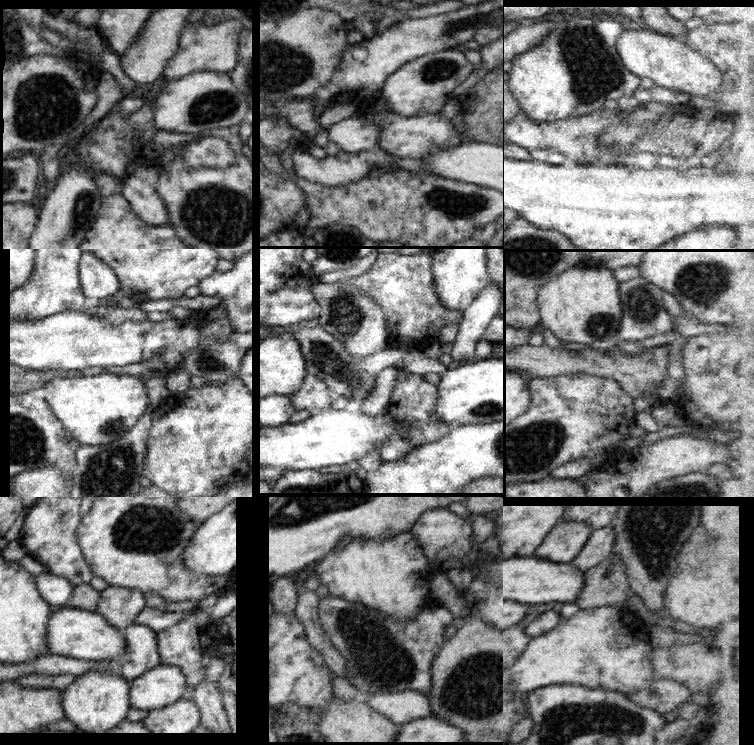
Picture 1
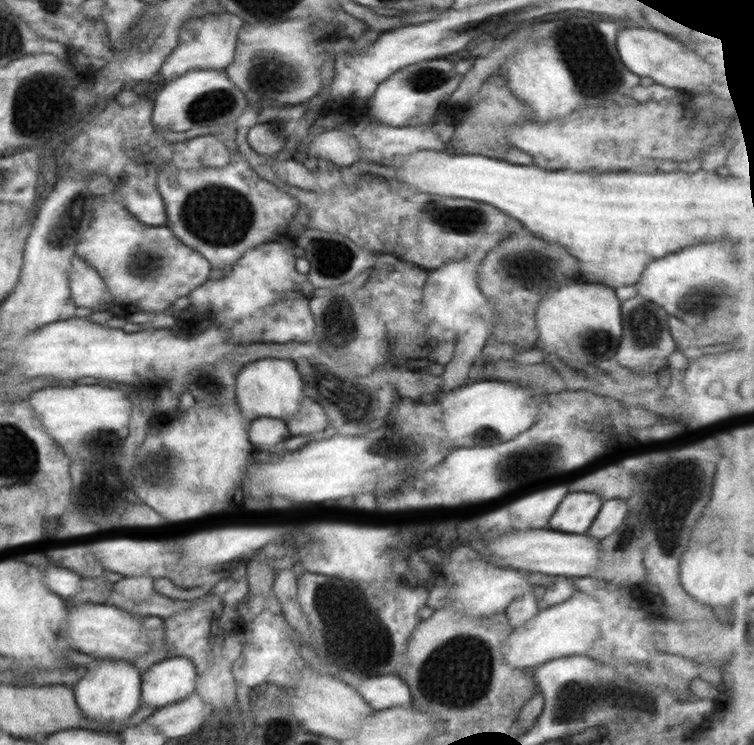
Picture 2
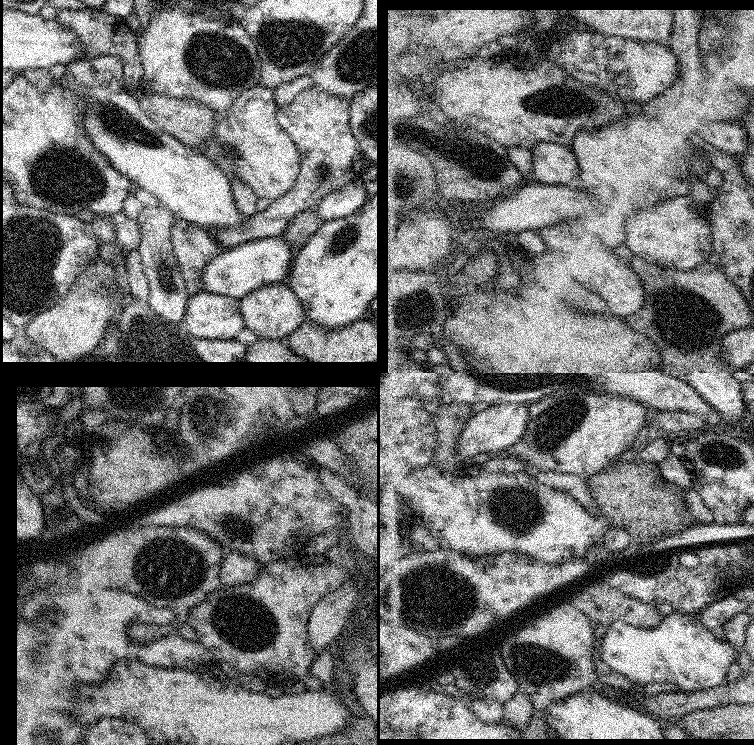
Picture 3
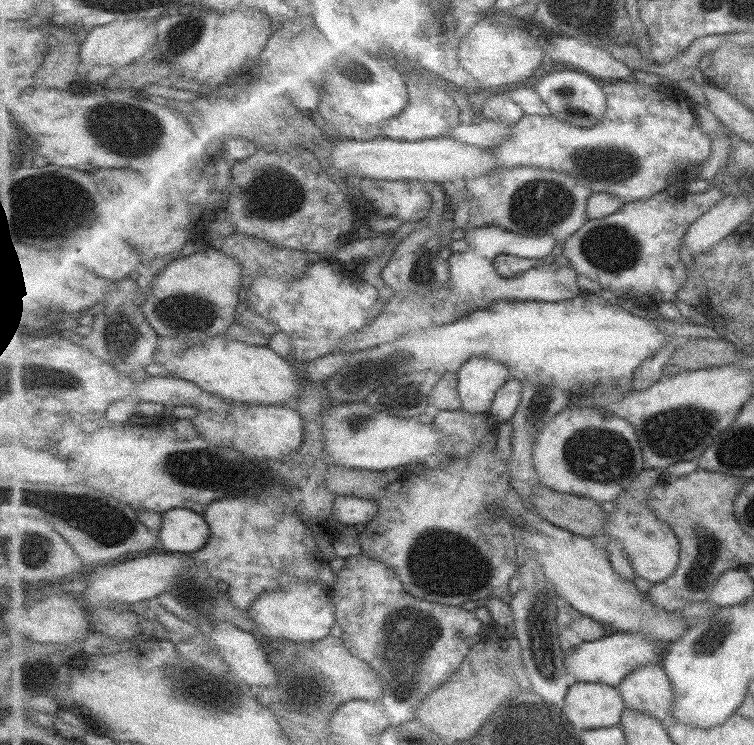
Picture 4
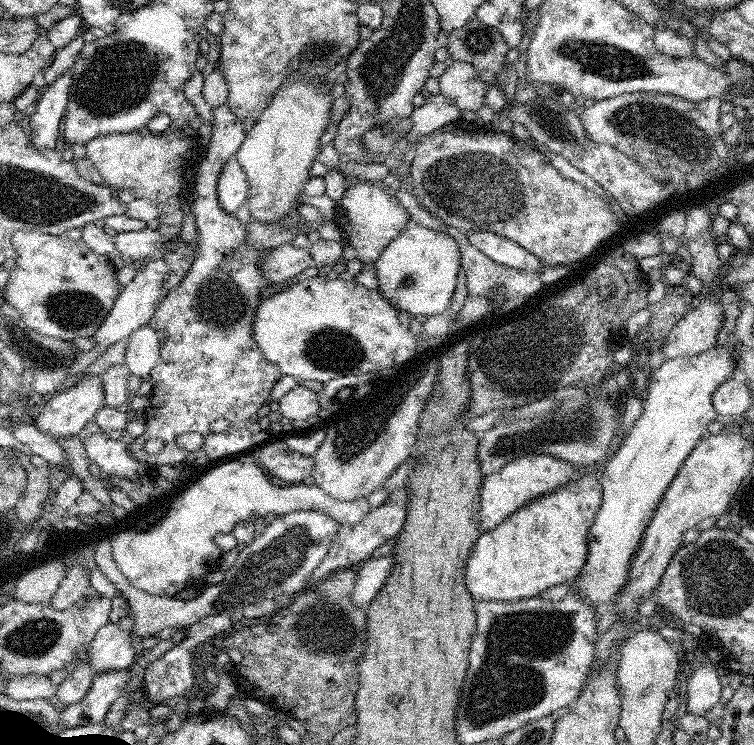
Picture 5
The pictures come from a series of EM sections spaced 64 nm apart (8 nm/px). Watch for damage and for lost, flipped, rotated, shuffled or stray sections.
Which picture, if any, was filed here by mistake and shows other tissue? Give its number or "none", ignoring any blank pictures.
5

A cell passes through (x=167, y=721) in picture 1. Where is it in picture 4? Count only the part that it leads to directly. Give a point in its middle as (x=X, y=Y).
(x=610, y=742)

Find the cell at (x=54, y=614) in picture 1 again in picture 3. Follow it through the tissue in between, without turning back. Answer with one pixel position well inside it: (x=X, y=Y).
(x=239, y=271)

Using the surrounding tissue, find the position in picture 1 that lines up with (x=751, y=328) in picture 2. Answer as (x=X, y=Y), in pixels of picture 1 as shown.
(x=749, y=306)

